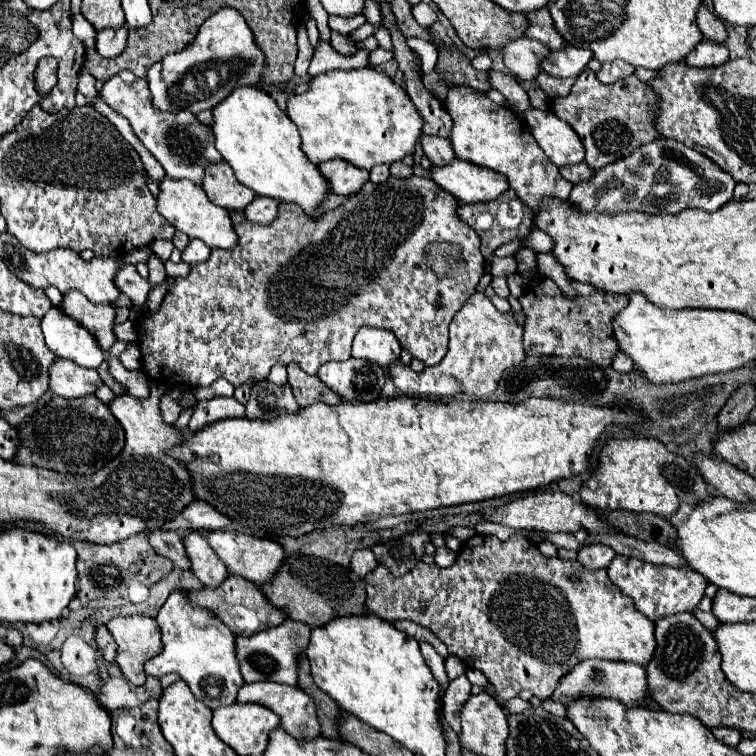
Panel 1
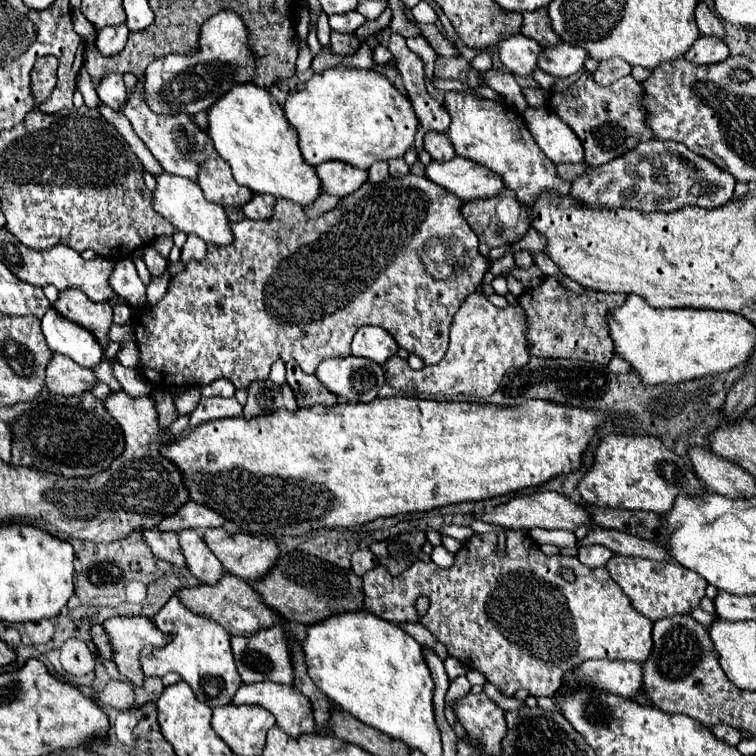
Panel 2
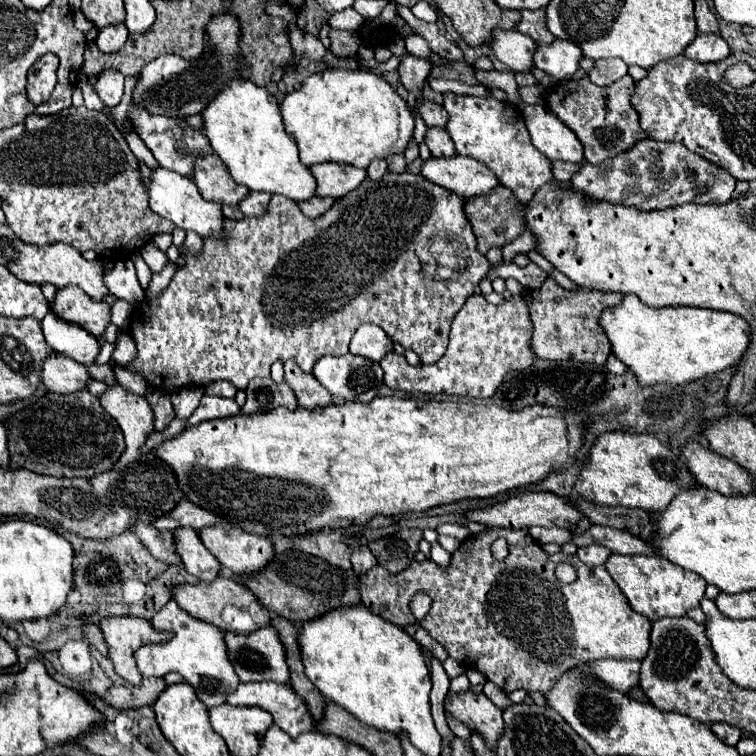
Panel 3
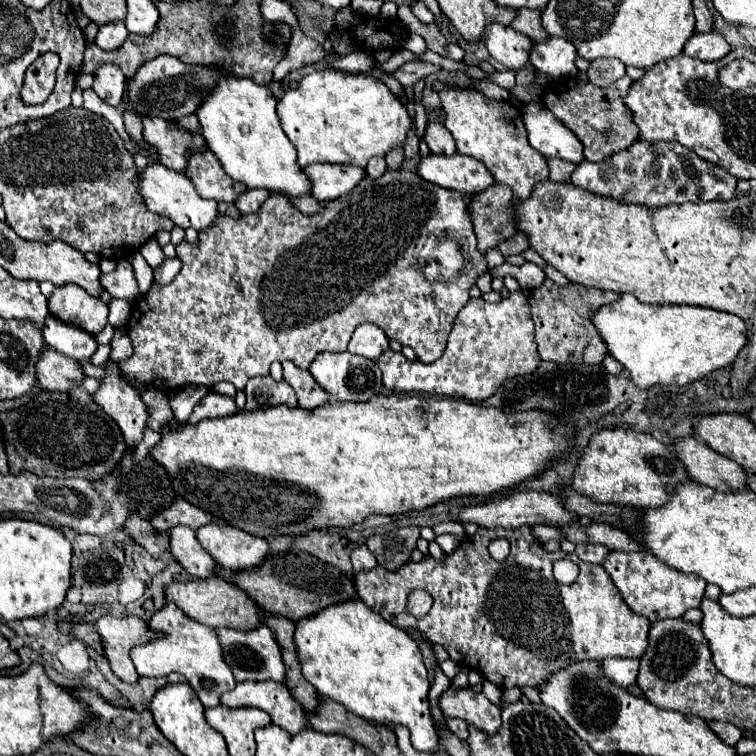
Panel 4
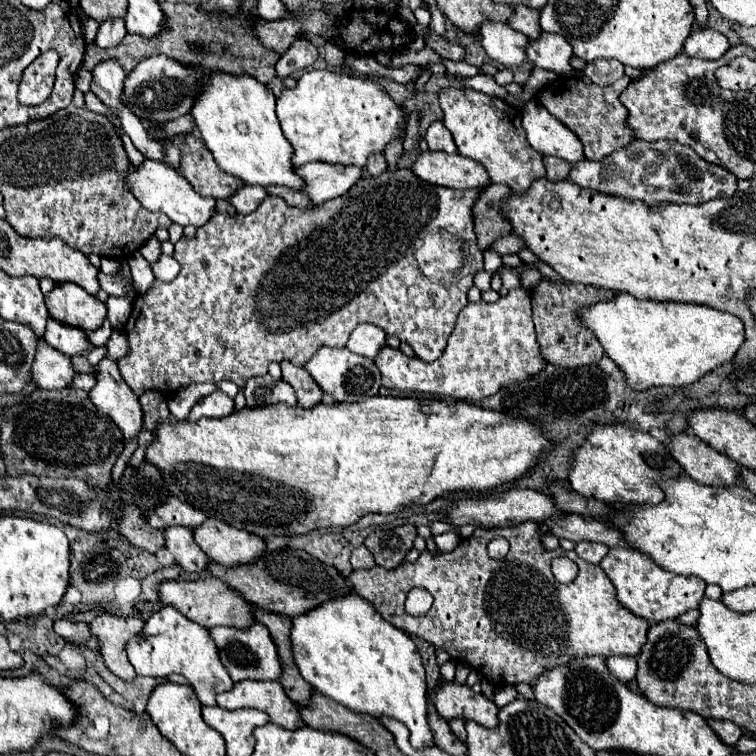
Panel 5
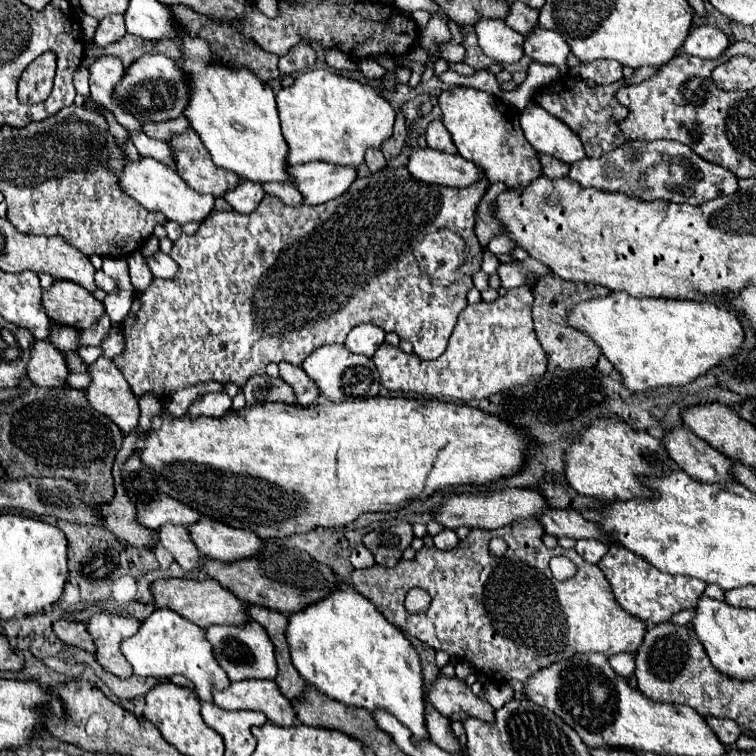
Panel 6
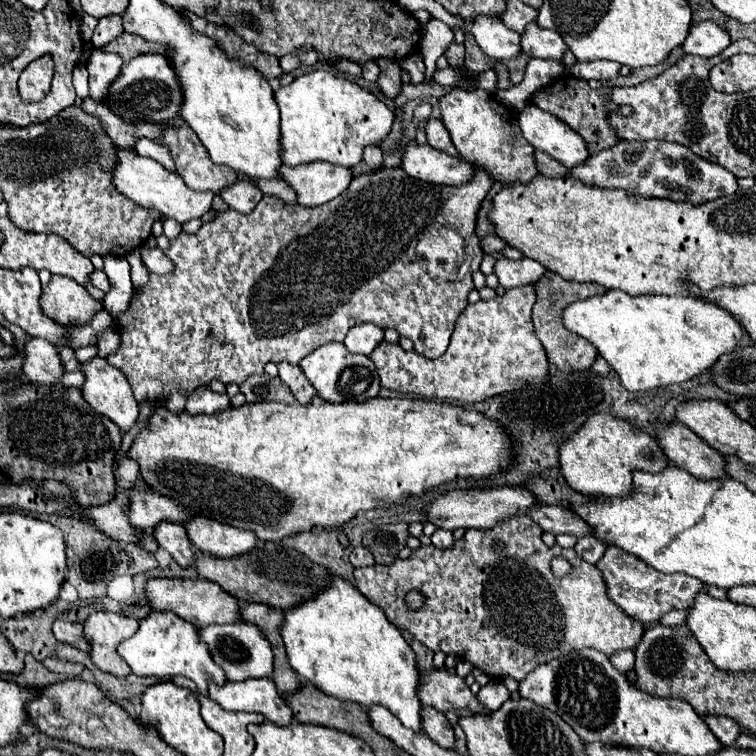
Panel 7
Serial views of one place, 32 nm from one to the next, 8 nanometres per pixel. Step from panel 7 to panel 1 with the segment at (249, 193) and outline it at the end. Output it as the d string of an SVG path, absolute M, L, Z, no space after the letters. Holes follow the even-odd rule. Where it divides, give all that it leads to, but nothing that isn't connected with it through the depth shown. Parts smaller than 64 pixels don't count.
M256 196L256 200L244 210L246 218L254 224L272 224L276 220L276 212L278 212L278 202L268 200L264 196Z

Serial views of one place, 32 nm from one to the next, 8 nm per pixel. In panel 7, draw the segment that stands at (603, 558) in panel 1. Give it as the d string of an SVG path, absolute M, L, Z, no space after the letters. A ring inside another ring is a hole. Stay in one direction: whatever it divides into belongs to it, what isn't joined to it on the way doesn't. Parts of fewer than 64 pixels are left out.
M594 536L580 538L580 540L578 540L578 544L574 546L576 554L578 554L580 558L584 558L586 562L590 562L590 564L596 564L596 562L604 556L606 548L608 548L608 546L606 546L602 540L594 538Z

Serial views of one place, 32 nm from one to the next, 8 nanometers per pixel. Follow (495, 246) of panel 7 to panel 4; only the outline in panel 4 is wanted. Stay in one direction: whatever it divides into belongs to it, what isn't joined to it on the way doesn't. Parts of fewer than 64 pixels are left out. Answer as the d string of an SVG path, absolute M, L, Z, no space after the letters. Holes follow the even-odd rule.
M518 232L512 240L506 240L498 246L498 250L502 252L502 256L514 256L514 254L522 254L524 250L530 248L530 240L528 240L528 234L524 232Z

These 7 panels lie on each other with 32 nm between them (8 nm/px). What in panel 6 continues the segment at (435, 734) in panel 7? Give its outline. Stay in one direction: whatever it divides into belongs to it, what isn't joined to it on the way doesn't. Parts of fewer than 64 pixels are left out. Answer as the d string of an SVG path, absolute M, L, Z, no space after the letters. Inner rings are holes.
M428 704L428 708L426 708L426 726L428 726L430 738L436 746L440 746L442 750L452 752L452 754L462 754L462 746L450 728L450 720L440 716L436 712L436 708L432 708L432 704Z

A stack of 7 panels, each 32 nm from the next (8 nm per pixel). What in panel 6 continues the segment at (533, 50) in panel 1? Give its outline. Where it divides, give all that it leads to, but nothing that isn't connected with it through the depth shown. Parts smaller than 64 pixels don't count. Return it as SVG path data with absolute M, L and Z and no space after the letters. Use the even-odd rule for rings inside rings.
M480 20L474 26L478 44L488 58L498 64L516 64L524 56L524 36L508 28L502 20Z

